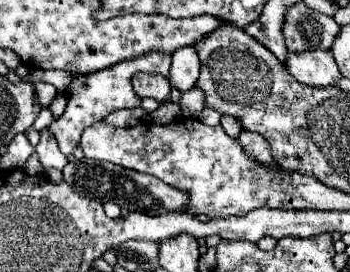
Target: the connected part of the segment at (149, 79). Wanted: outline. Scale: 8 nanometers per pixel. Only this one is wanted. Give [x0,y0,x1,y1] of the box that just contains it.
[133,73,171,103]

